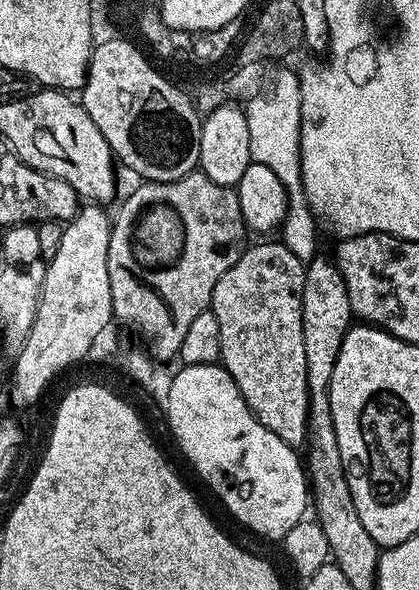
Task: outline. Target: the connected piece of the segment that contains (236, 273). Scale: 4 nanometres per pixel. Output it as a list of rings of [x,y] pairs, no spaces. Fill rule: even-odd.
[[[283,241],[249,245],[225,274],[214,284],[211,310],[218,316],[222,335],[219,365],[238,384],[238,392],[263,426],[278,440],[293,448],[305,445],[308,432],[308,385],[306,384],[306,343],[302,337],[302,288],[306,264],[284,246]]]

